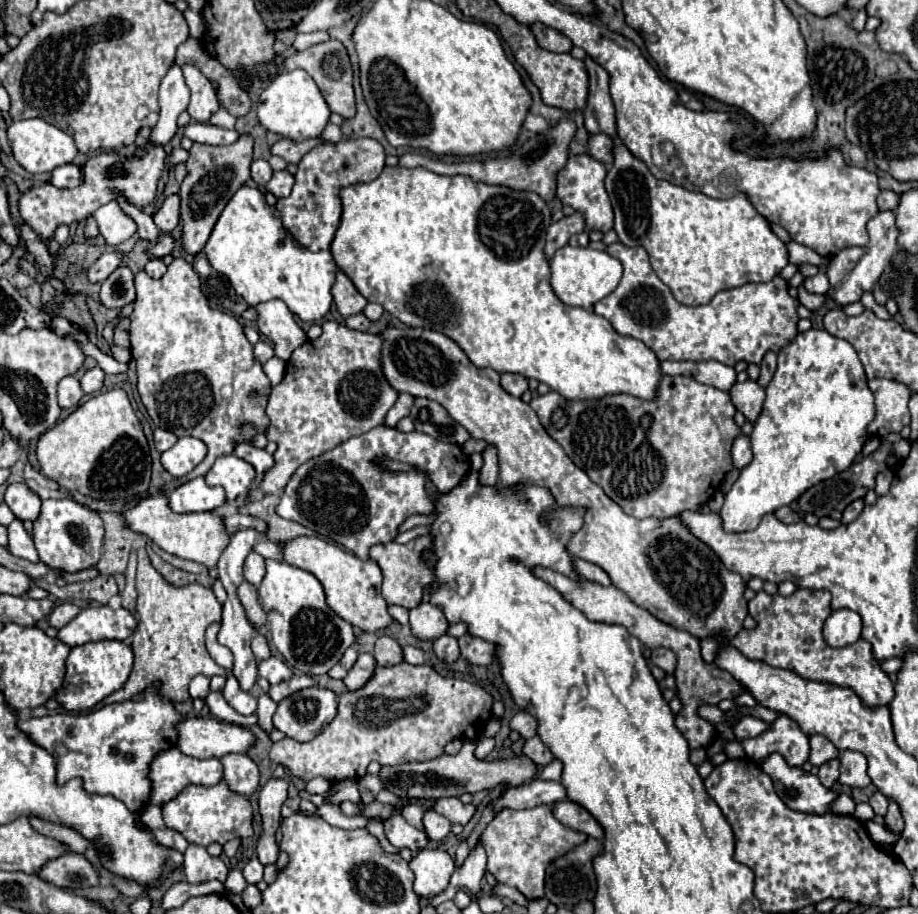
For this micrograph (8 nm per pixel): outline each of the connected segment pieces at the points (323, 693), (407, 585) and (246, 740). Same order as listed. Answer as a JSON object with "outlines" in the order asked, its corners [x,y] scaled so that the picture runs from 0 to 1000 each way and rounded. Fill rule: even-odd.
{"outlines":[[[[349,751],[331,753],[303,768],[298,781],[298,796],[314,807],[336,812],[357,794],[368,779],[368,761]]],[[[458,586],[451,589],[444,595],[431,595],[431,593],[423,593],[423,595],[412,595],[403,602],[403,611],[414,619],[416,628],[418,628],[418,639],[416,639],[416,652],[418,656],[427,663],[438,663],[438,665],[453,665],[460,656],[460,648],[462,643],[471,637],[471,619],[460,615],[460,604],[464,600],[471,597],[471,589],[468,586]]],[[[203,783],[192,792],[192,801],[192,818],[211,829],[242,829],[251,823],[268,823],[277,812],[272,799],[222,783]]]]}

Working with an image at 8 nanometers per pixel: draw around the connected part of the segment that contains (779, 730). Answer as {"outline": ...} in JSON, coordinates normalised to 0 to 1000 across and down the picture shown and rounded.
{"outline":[[[847,783],[837,801],[806,810],[806,814],[824,834],[830,834],[839,823],[850,823],[858,836],[874,838],[882,827],[882,805],[858,783]]]}

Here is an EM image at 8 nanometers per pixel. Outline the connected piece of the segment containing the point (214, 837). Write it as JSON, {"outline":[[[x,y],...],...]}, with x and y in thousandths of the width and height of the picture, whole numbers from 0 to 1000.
{"outline":[[[242,853],[235,860],[203,860],[190,875],[176,882],[179,902],[187,908],[194,908],[207,923],[227,926],[231,921],[246,923],[253,917],[272,917],[275,906],[275,880],[270,871],[253,867]]]}

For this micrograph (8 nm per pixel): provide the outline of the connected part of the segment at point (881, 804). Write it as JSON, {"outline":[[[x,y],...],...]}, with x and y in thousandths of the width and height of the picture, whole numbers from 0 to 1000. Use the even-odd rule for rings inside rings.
{"outline":[[[956,864],[956,867],[952,867],[952,871],[948,873],[948,882],[952,884],[952,888],[954,888],[956,893],[963,893],[963,891],[965,891],[965,884],[967,884],[967,873]]]}

